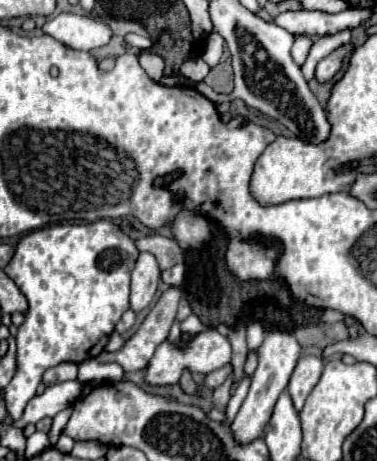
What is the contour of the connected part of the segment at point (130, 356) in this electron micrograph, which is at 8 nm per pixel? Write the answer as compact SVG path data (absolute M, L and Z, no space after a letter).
M177 287L167 289L159 297L159 301L155 303L151 313L147 315L147 319L143 321L139 331L133 337L129 337L125 347L121 351L117 351L117 353L103 351L99 355L99 361L101 363L115 361L125 369L125 373L145 369L147 363L151 361L155 349L169 335L171 323L175 321L175 311L177 311L179 299L181 299L181 289L177 289Z

